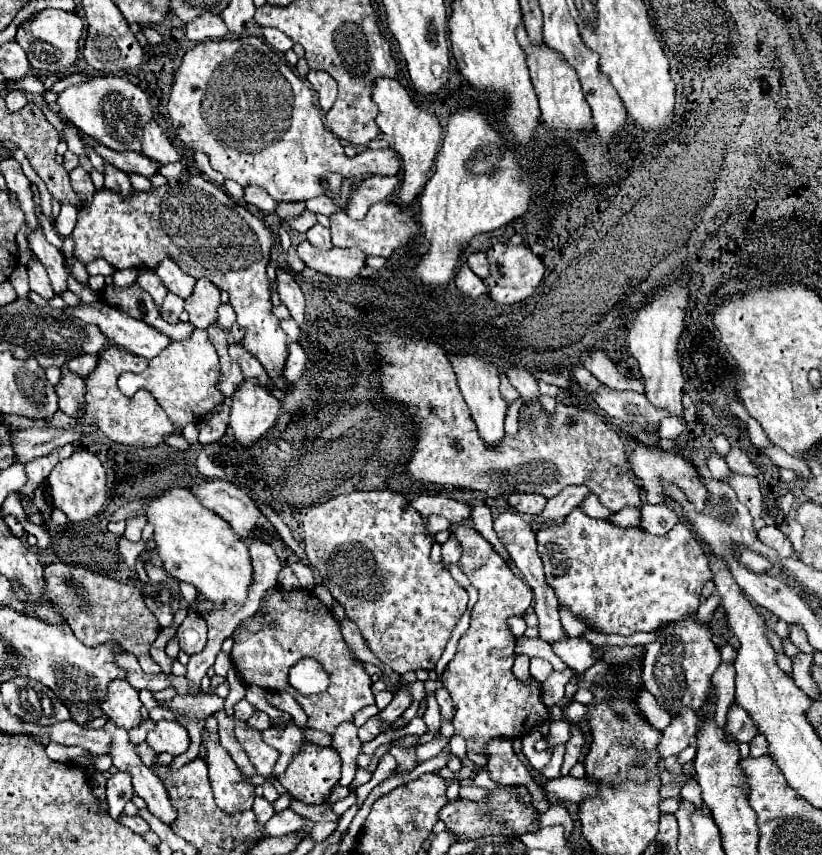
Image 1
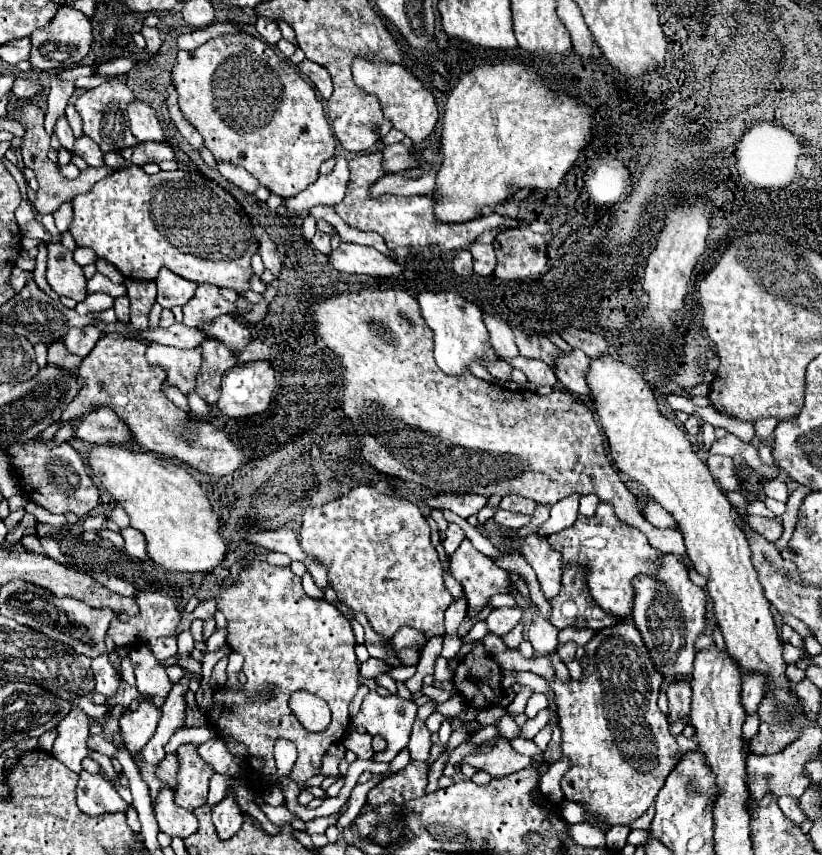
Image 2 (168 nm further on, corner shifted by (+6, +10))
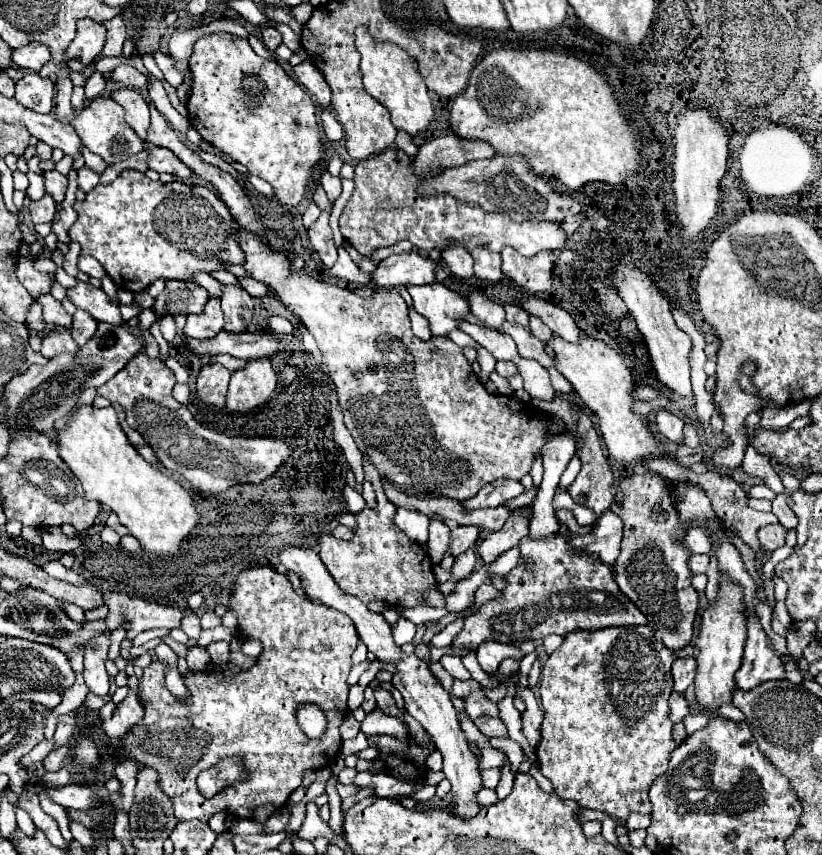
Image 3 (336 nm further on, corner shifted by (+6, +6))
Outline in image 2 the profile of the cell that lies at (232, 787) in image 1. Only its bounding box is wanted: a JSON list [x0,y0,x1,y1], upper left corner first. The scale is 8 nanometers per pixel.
[212,789,242,839]

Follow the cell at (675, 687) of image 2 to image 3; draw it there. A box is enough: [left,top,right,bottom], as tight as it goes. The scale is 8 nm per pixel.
[672,657,698,693]

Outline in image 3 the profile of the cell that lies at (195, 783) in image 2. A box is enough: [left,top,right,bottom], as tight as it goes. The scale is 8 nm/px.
[108,567,358,823]

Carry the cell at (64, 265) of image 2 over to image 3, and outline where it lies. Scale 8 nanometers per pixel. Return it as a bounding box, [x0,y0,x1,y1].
[68,281,126,325]

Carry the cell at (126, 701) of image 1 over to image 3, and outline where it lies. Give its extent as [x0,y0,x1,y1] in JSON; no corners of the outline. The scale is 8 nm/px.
[84,633,110,697]

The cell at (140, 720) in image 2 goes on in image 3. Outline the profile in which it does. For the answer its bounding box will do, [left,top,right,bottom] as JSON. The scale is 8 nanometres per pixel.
[100,677,144,737]

